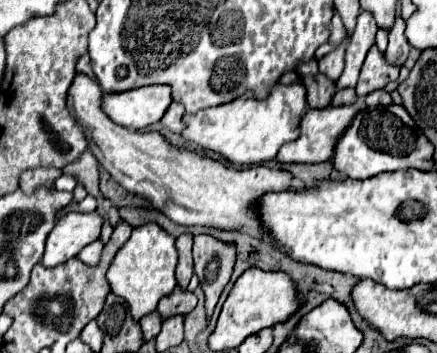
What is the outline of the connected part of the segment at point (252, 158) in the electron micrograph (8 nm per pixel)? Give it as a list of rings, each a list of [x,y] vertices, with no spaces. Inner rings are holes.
[[[294,82],[290,86],[276,84],[270,90],[266,100],[258,100],[252,90],[226,102],[224,106],[204,108],[198,114],[186,114],[186,130],[182,136],[188,142],[194,142],[202,148],[212,148],[218,154],[224,154],[236,166],[248,164],[262,164],[274,160],[280,146],[292,142],[300,136],[300,120],[306,112],[306,90],[302,82]]]

